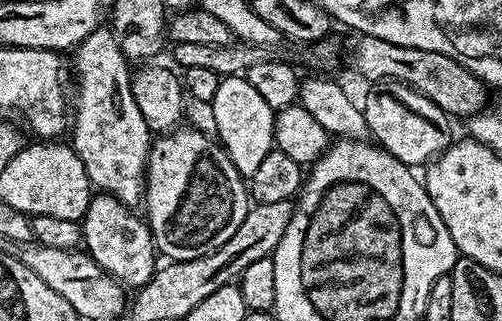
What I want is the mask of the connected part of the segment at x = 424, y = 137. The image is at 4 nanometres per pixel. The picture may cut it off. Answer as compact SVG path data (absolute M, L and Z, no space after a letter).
M383 80L378 86L379 91L376 92L375 98L369 99L367 106L365 105L368 131L372 135L375 133L380 138L376 139L389 148L399 161L412 168L419 168L419 165L422 167L442 154L448 138L445 131L439 130L445 121L441 107L433 104L433 100L429 100L421 91L405 82Z

